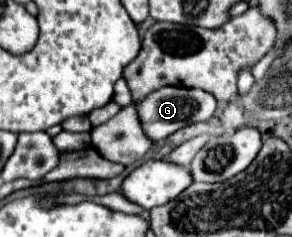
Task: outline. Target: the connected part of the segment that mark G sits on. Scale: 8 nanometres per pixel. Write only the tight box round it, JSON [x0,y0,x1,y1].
[137,87,217,141]

